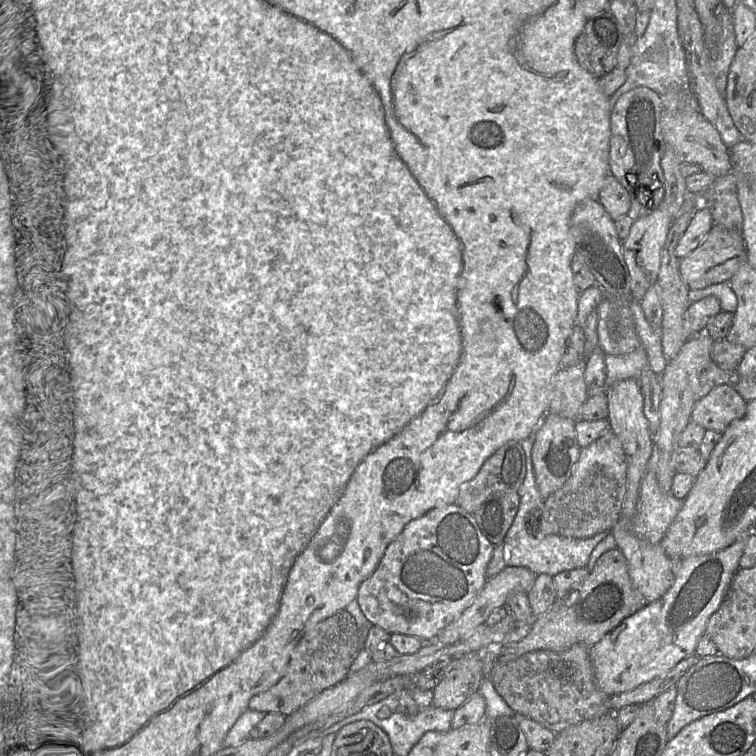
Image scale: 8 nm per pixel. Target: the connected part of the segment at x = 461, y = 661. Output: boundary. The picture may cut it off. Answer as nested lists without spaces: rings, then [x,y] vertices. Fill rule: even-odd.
[[[479,653],[452,659],[450,669],[433,690],[432,705],[456,710],[478,691],[483,678],[483,661]]]

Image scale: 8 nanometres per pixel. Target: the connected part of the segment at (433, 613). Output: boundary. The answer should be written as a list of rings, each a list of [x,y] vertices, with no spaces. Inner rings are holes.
[[[457,504],[432,509],[411,520],[387,546],[373,574],[360,585],[356,600],[373,625],[390,634],[415,636],[424,644],[432,642],[483,590],[493,550],[473,514]]]

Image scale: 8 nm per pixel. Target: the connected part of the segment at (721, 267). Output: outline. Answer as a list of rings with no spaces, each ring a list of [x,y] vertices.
[[[714,224],[704,240],[688,255],[679,259],[679,272],[689,290],[698,290],[712,284],[729,282],[746,260],[742,234]]]

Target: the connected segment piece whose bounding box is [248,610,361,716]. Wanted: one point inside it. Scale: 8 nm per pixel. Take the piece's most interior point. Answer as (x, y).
(323, 657)

